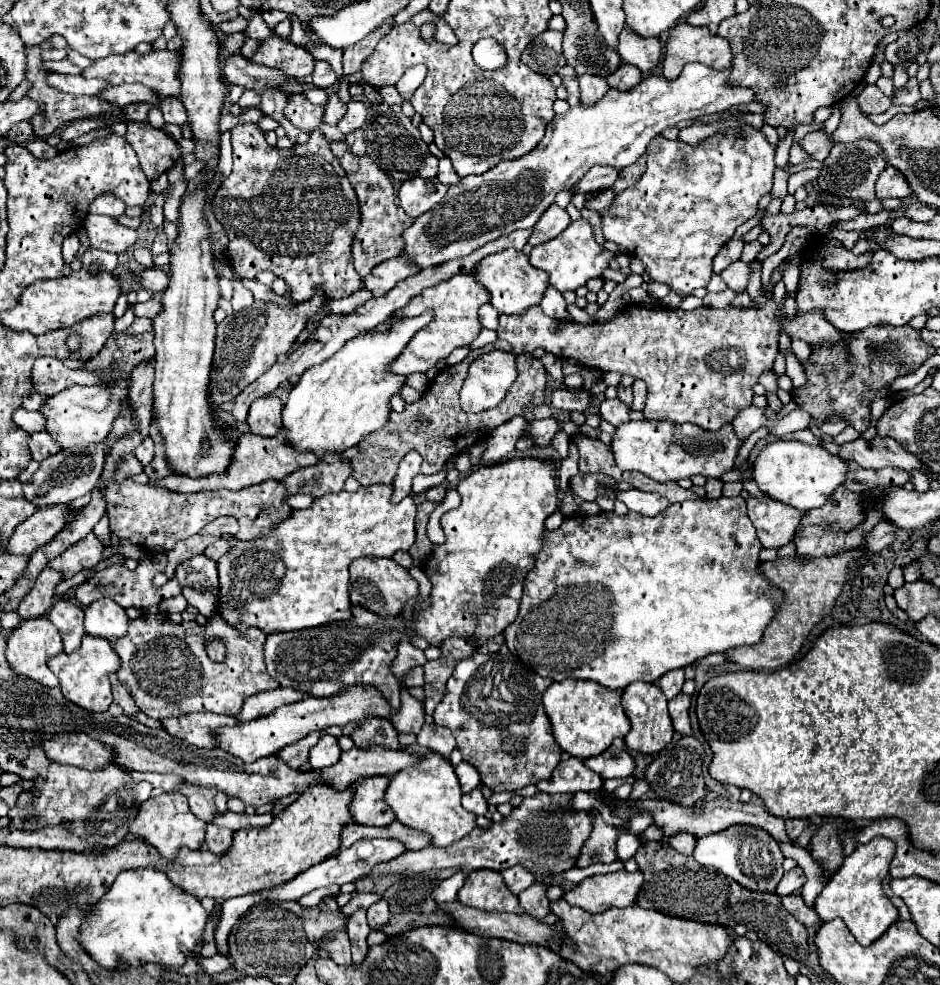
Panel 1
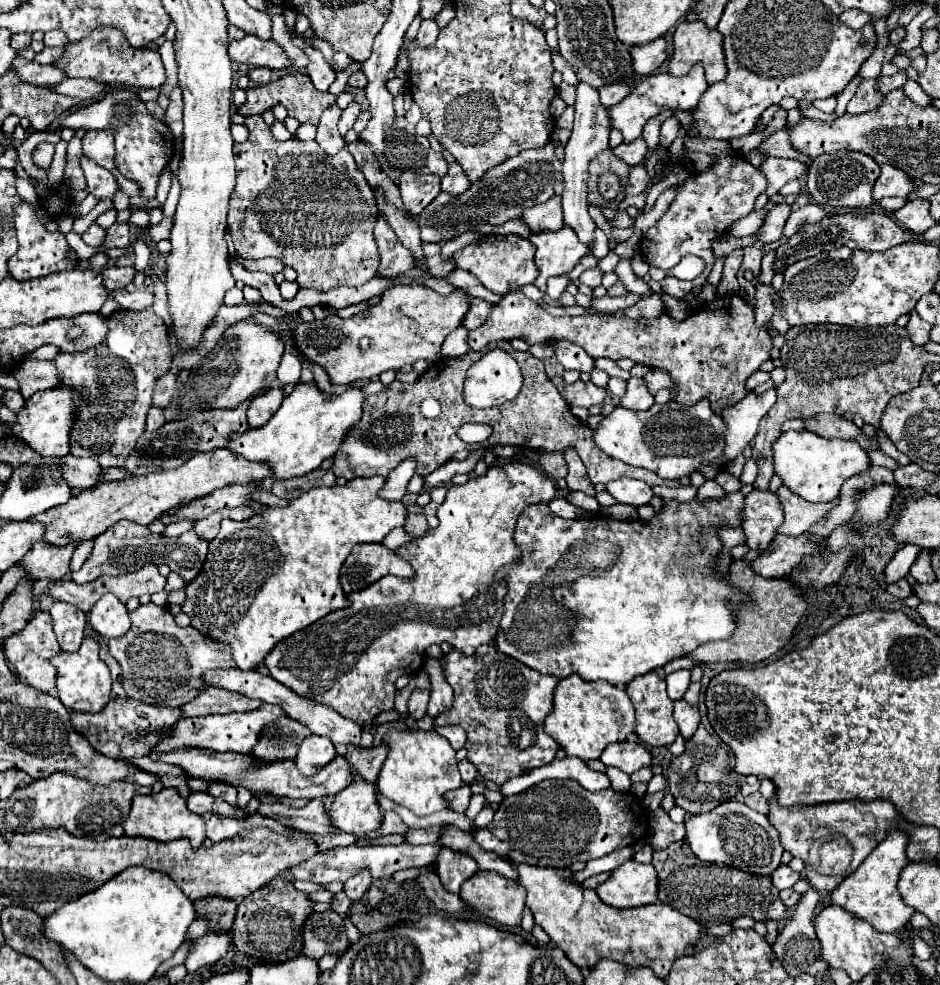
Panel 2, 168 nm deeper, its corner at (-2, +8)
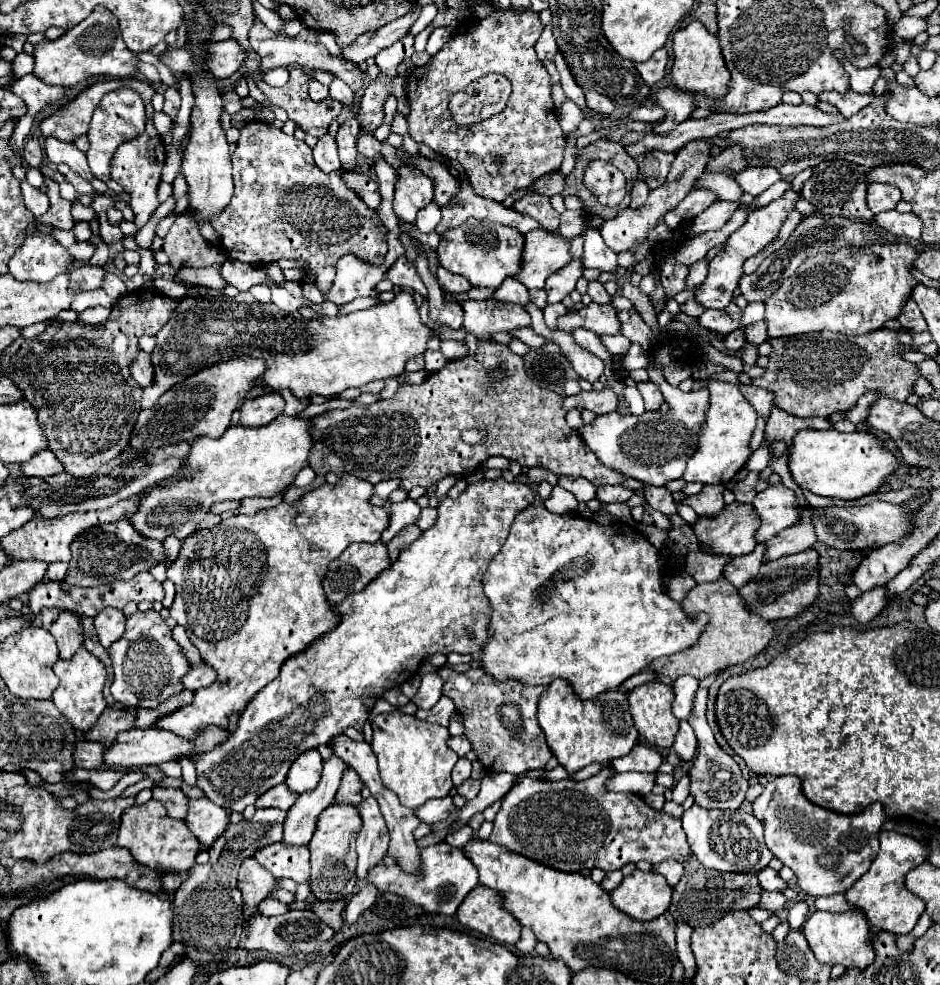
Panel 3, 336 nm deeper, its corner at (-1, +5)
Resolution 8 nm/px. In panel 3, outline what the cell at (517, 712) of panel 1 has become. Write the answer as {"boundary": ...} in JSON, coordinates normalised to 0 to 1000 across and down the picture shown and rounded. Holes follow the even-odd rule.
{"boundary":[[[473,675],[469,677],[467,685],[473,689],[471,706],[484,714],[484,720],[493,728],[495,748],[501,752],[503,762],[516,781],[552,787],[563,781],[578,781],[588,769],[571,734],[571,714],[582,697],[559,697],[546,695],[546,691],[527,691],[524,687],[518,687],[514,679],[482,683]]]}

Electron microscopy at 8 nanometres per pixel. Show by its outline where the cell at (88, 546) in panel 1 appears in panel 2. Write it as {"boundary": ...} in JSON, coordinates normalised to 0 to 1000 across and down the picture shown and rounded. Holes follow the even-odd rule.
{"boundary":[[[38,550],[34,558],[21,569],[21,573],[30,579],[30,587],[43,589],[64,589],[74,581],[74,569],[79,558],[85,554],[85,550],[70,552],[70,554],[55,554],[51,550]]]}

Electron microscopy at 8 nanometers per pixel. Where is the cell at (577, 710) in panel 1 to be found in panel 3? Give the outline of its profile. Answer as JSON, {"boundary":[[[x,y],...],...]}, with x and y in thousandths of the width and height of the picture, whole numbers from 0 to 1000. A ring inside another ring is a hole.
{"boundary":[[[590,689],[573,712],[571,730],[588,769],[605,785],[612,785],[629,775],[650,775],[652,771],[667,766],[680,752],[680,744],[669,724],[667,704],[659,699],[650,699],[637,708],[620,712],[610,704],[603,691]]]}

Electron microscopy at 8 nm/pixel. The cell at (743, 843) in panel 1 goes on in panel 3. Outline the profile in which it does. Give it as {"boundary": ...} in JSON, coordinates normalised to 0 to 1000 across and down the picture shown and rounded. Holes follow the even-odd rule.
{"boundary":[[[737,817],[727,825],[727,842],[731,846],[731,854],[737,862],[737,868],[752,880],[763,884],[788,884],[788,886],[807,886],[807,882],[816,880],[822,868],[818,866],[812,854],[812,840],[807,834],[795,823],[765,823],[765,821],[748,821]]]}

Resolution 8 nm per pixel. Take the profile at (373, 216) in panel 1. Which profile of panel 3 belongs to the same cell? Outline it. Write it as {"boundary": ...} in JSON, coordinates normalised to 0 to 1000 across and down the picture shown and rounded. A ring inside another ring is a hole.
{"boundary":[[[424,261],[424,265],[412,275],[412,283],[422,289],[422,291],[431,291],[431,293],[437,293],[437,295],[444,295],[448,297],[450,302],[454,302],[454,293],[450,289],[450,285],[446,283],[444,279],[444,273],[431,263],[431,261]]]}

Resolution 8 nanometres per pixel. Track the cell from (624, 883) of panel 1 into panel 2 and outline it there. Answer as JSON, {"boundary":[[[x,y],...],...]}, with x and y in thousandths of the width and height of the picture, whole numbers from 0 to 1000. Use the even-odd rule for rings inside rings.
{"boundary":[[[668,873],[649,885],[649,891],[634,902],[638,914],[653,922],[674,922],[698,916],[700,889],[694,877]]]}

